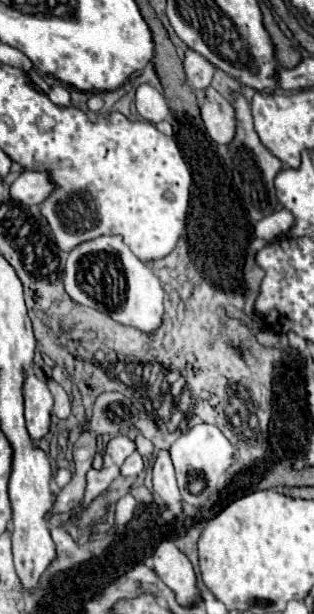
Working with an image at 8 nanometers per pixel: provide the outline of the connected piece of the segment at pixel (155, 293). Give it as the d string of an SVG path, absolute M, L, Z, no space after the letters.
M102 235L80 243L68 255L64 289L80 305L108 313L114 321L154 333L162 321L164 287L158 277L124 245L120 235Z

